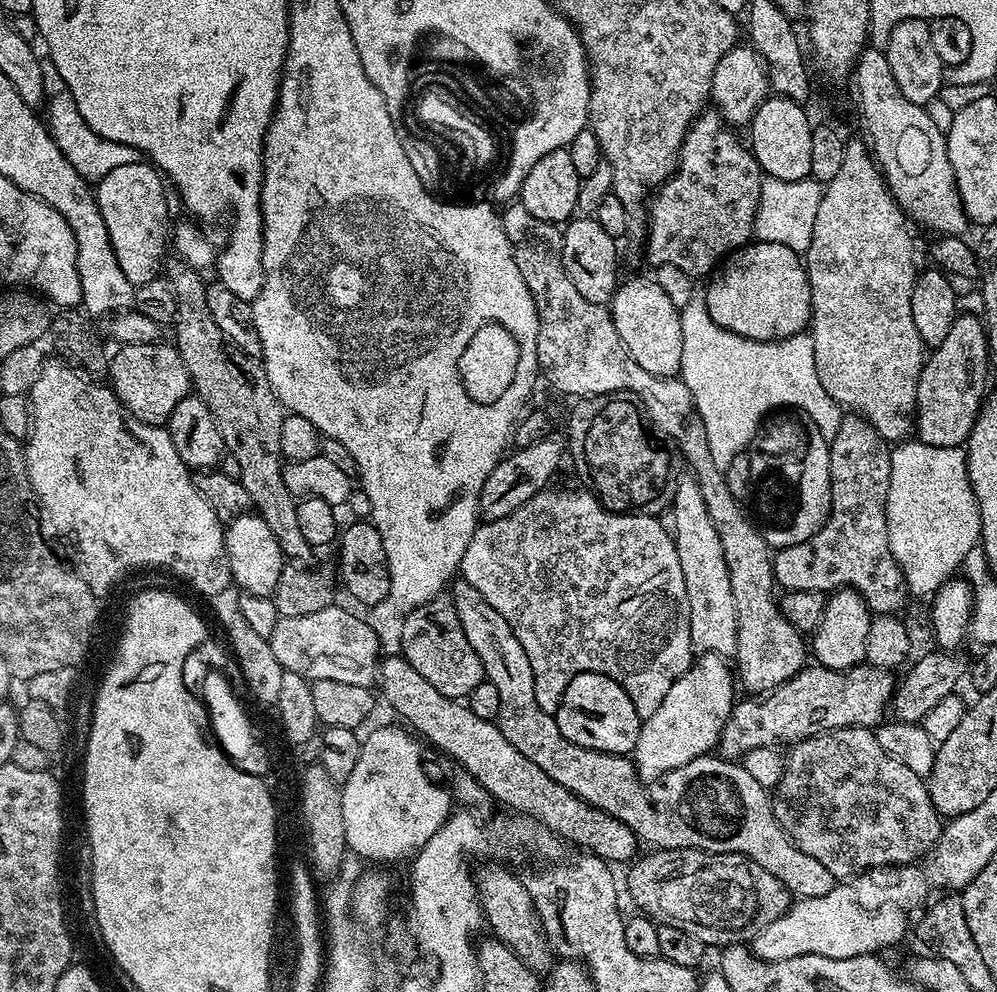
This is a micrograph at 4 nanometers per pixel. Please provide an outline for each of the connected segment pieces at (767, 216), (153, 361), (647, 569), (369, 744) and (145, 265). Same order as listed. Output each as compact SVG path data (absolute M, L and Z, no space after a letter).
M764 176L758 198L756 221L752 227L756 240L778 242L790 246L790 250L804 254L814 234L814 221L818 218L818 206L822 206L824 189L811 178L798 182L782 182L782 178Z
M157 342L146 346L126 344L117 347L110 360L110 387L129 417L147 424L167 425L170 414L182 398L189 395L190 381L186 362L171 343Z
M549 486L543 492L534 494L530 502L518 506L514 514L506 514L506 518L498 518L481 523L476 533L470 538L470 546L466 546L466 554L460 563L459 575L470 586L478 590L510 622L510 630L522 642L522 650L526 650L526 658L530 658L530 670L534 670L534 698L538 698L538 706L546 710L546 714L555 716L558 706L562 702L562 694L566 686L578 674L583 672L597 672L606 674L630 694L630 702L634 702L634 710L642 718L647 718L662 706L662 698L686 674L686 670L694 663L694 649L690 638L690 602L686 598L686 578L682 578L682 566L678 563L678 550L676 541L672 539L671 531L659 524L657 517L652 514L625 514L623 512L610 512L600 505L599 500L591 491L575 492L572 488L556 488Z
M376 728L363 737L358 762L340 790L348 852L364 862L411 861L454 811L451 791L435 784L424 769L421 741L411 731L400 728Z
M146 160L129 165L118 166L110 170L100 181L97 181L95 194L99 212L110 236L111 246L114 248L115 257L126 274L127 280L135 287L157 279L161 275L162 265L165 263L164 251L170 248L170 228L168 232L168 196L164 193L166 180L159 168Z

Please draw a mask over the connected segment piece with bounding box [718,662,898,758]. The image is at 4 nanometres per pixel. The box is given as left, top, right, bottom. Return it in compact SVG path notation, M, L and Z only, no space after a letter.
M812 662L801 668L797 676L791 676L784 684L773 688L767 694L756 694L751 698L737 699L732 706L732 713L726 726L720 731L718 752L724 758L736 758L755 748L770 748L777 742L785 740L791 746L797 740L806 740L809 736L819 736L821 732L833 732L836 728L871 728L885 719L889 711L892 696L897 688L897 677L890 674L887 668L875 668L873 664L863 663L856 668L847 668L844 672L823 668Z

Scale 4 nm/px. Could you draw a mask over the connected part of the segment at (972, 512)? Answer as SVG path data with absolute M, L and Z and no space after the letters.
M917 440L897 443L891 450L890 487L887 490L886 518L890 550L903 572L905 587L912 595L929 597L961 569L971 548L979 545L980 502L970 486L967 453L956 447L926 446Z

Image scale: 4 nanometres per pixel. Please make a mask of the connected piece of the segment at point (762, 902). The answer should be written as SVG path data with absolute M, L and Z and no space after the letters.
M661 848L649 853L631 861L629 898L657 925L682 930L706 946L723 950L731 944L747 945L788 909L788 887L747 856L697 848Z

